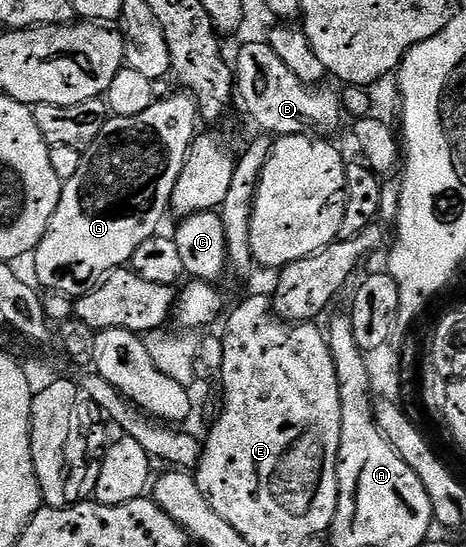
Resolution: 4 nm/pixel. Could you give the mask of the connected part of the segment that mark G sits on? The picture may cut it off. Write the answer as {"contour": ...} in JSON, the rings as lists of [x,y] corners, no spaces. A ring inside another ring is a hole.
{"contour":[[[187,92],[179,93],[180,94],[174,95],[173,98],[166,99],[165,102],[160,102],[161,100],[153,101],[152,106],[146,108],[146,112],[138,112],[138,116],[126,116],[125,118],[109,117],[102,128],[102,132],[98,132],[94,144],[90,144],[88,149],[83,151],[80,163],[78,164],[78,173],[74,176],[70,176],[70,180],[61,185],[58,208],[54,208],[54,216],[50,220],[46,236],[42,236],[42,240],[34,251],[37,278],[35,278],[35,281],[39,283],[45,291],[67,294],[69,296],[79,296],[88,290],[93,290],[111,270],[119,270],[127,267],[129,263],[131,263],[135,250],[138,249],[144,241],[153,238],[161,229],[160,221],[163,220],[164,213],[166,215],[169,213],[172,204],[174,184],[178,184],[178,172],[182,172],[182,164],[186,160],[186,152],[190,148],[192,139],[195,138],[198,133],[196,100]]]}

